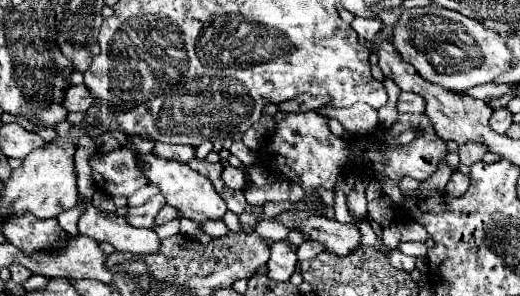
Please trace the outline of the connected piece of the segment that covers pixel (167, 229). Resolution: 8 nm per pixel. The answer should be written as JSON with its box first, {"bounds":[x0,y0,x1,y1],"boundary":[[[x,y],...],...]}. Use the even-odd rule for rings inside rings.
{"bounds":[153,220,179,240],"boundary":[[[171,220],[171,222],[163,224],[163,226],[155,226],[153,230],[159,234],[161,240],[163,240],[163,238],[169,238],[169,236],[173,236],[173,234],[179,232],[179,220]]]}

